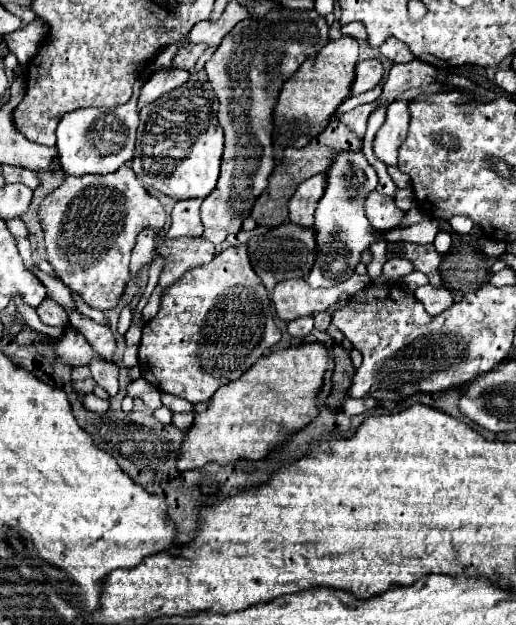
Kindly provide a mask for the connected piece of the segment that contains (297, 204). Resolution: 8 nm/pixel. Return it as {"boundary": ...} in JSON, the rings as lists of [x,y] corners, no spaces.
{"boundary":[[[319,173],[301,183],[289,199],[289,221],[301,227],[313,227],[313,211],[325,191],[325,173]]]}

